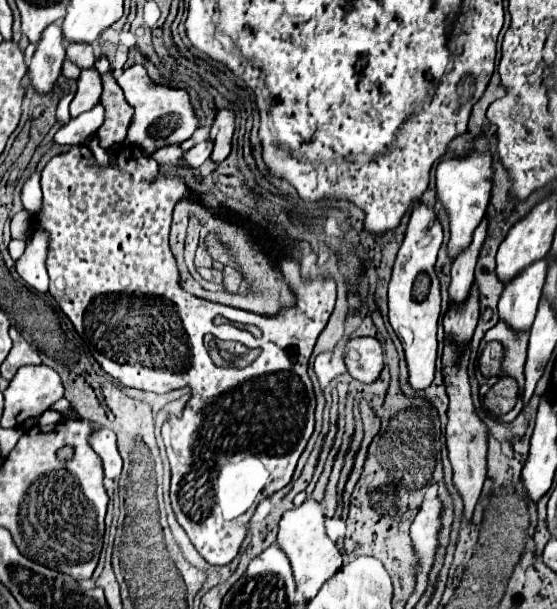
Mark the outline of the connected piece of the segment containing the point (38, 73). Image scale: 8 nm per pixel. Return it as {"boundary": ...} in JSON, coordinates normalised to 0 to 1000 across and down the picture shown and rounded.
{"boundary":[[[97,36],[83,46],[83,53],[75,53],[75,62],[61,85],[57,105],[50,112],[54,141],[72,154],[86,154],[111,118],[115,95],[118,95],[118,79],[115,79],[111,46],[104,36]]]}

